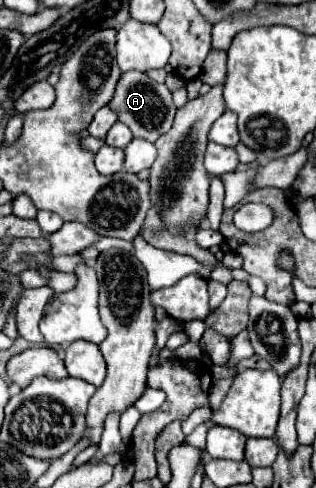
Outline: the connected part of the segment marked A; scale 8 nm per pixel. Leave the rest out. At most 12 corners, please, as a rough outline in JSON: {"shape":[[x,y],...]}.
{"shape":[[127,71],[107,107],[155,143],[171,129],[171,91]]}

